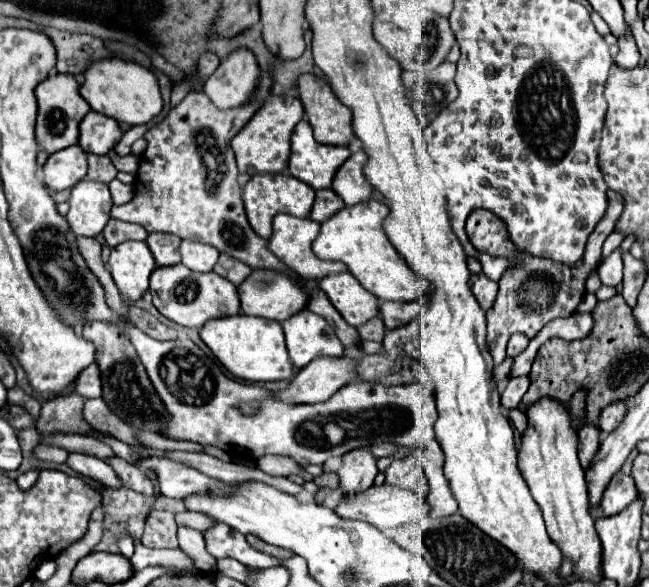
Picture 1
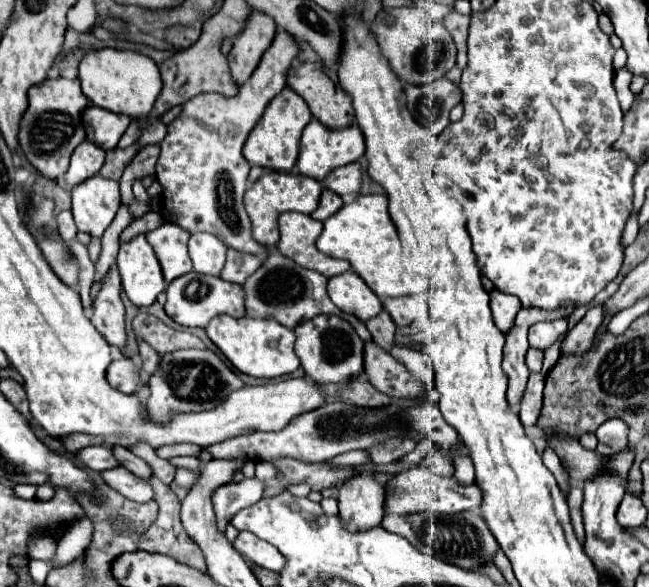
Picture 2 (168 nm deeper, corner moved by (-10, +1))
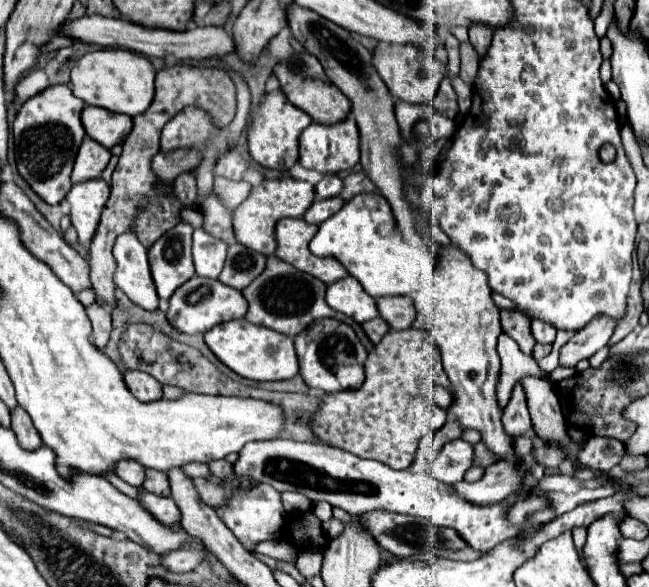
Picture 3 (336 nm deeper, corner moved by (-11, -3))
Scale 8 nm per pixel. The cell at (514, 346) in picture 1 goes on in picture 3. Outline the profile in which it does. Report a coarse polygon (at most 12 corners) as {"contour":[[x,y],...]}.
{"contour":[[532,321],[536,343],[552,345],[556,329],[548,323]]}

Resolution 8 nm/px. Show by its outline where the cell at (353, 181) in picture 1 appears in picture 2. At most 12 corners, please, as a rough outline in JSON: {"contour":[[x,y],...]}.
{"contour":[[349,163],[333,169],[323,187],[337,193],[359,193],[361,167]]}

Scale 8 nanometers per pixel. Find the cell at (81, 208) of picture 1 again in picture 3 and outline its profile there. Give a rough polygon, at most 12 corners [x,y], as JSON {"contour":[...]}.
{"contour":[[72,185],[66,195],[78,241],[88,245],[100,223],[110,185]]}

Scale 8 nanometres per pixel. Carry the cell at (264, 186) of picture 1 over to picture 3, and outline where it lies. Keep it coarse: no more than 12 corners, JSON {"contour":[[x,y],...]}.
{"contour":[[264,179],[234,209],[236,239],[274,255],[272,229],[302,217],[314,185]]}

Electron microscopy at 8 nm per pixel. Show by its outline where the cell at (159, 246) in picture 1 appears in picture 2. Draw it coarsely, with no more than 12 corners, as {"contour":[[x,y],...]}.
{"contour":[[175,223],[147,233],[165,283],[193,269],[191,233]]}

